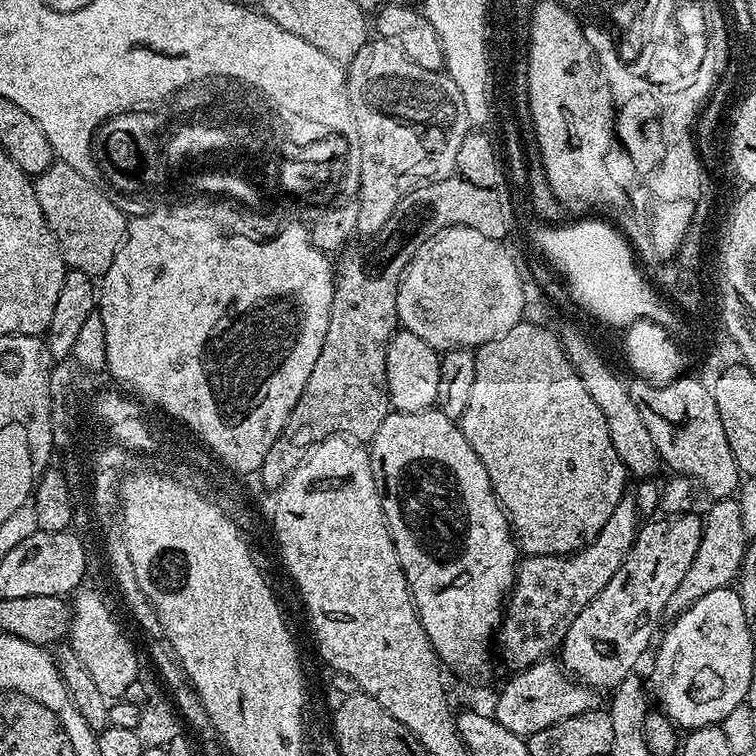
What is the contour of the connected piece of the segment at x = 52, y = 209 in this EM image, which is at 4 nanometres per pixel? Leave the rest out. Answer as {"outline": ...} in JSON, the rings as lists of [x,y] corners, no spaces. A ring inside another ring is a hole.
{"outline":[[[54,162],[43,174],[35,177],[34,183],[38,206],[42,206],[42,214],[56,236],[65,265],[73,272],[84,272],[89,278],[103,277],[124,242],[124,211],[110,202],[110,198],[106,198],[92,180],[82,178],[74,166],[63,162]]]}

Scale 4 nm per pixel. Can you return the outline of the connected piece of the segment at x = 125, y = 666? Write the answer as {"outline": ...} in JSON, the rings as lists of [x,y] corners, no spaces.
{"outline":[[[80,590],[71,597],[72,626],[70,629],[70,647],[82,658],[82,666],[90,670],[90,678],[109,698],[123,697],[124,691],[138,678],[136,672],[136,652],[132,644],[120,633],[116,620],[104,600],[96,592]]]}

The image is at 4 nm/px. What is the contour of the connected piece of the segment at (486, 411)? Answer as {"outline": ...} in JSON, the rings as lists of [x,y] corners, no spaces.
{"outline":[[[543,323],[516,324],[506,334],[475,349],[474,386],[470,402],[458,421],[466,442],[478,454],[492,483],[492,493],[510,517],[510,527],[521,553],[529,556],[566,556],[585,548],[606,526],[614,506],[626,495],[630,473],[610,442],[606,414],[586,394],[582,378],[572,369],[559,335]]]}

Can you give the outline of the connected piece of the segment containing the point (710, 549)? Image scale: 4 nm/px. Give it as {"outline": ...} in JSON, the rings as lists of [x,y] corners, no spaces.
{"outline":[[[739,499],[712,500],[709,505],[708,513],[703,513],[702,516],[704,530],[702,542],[698,542],[698,554],[694,554],[694,562],[690,562],[690,570],[686,570],[686,578],[678,582],[678,590],[670,594],[670,602],[666,609],[669,617],[679,616],[681,612],[694,606],[698,598],[710,594],[710,590],[729,587],[739,577],[740,569],[744,566],[744,554],[748,550],[750,537],[743,526]]]}

